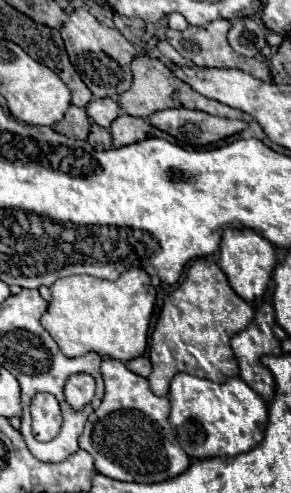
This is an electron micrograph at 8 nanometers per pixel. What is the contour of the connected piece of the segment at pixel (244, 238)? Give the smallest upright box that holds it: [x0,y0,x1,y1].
[219,228,275,302]

